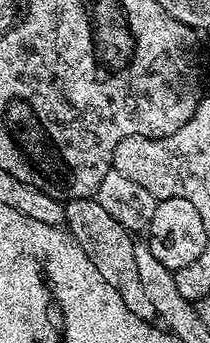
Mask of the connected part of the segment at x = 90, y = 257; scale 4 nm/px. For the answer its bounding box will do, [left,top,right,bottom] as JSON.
[65,198,155,321]

